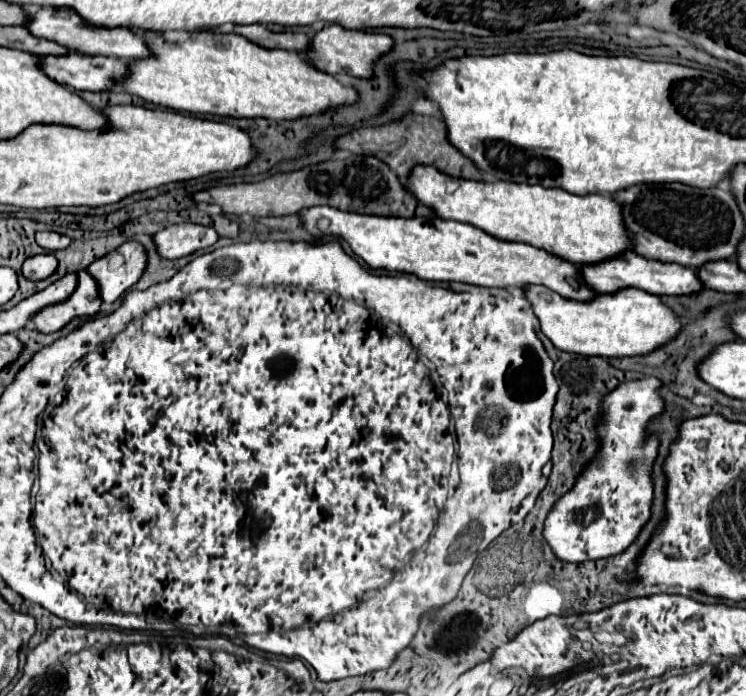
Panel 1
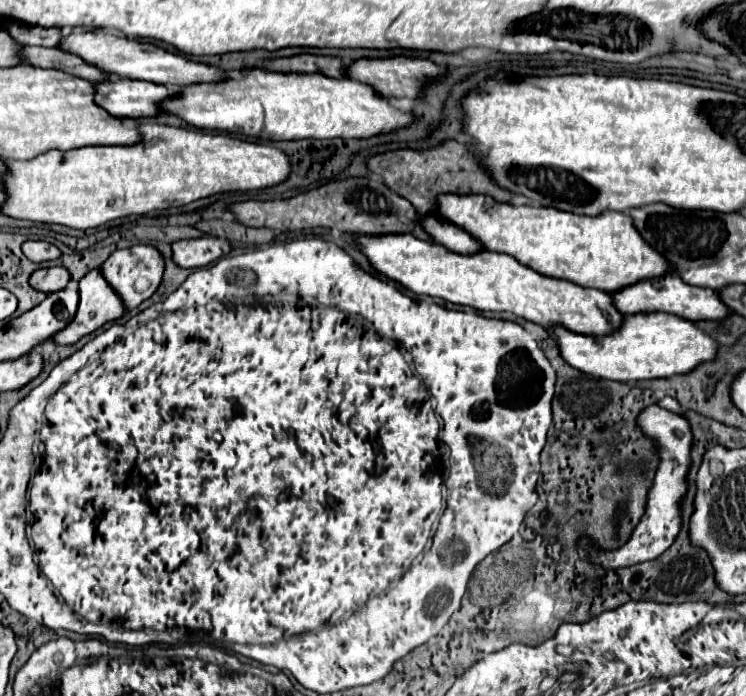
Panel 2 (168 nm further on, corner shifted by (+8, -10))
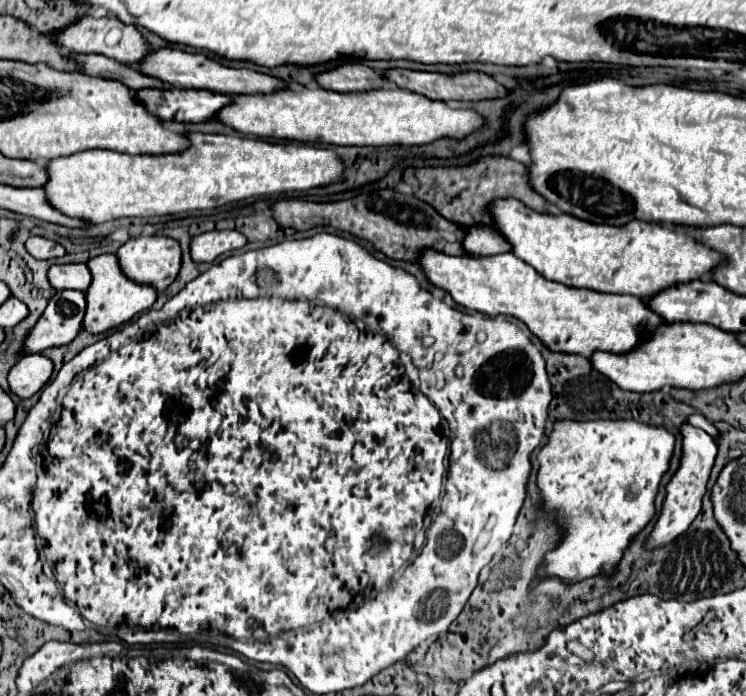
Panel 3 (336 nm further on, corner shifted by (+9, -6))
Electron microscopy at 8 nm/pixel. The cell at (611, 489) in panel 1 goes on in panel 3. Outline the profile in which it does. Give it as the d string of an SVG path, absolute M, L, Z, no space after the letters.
M689 423L683 425L683 457L681 457L681 467L679 471L673 475L671 483L667 485L667 497L663 503L663 511L657 519L657 525L647 541L647 547L661 547L671 543L677 535L681 535L683 531L687 531L687 527L693 523L693 519L699 515L701 511L701 501L703 495L707 491L707 481L715 463L715 455L717 455L717 445L715 441L701 429L691 427Z

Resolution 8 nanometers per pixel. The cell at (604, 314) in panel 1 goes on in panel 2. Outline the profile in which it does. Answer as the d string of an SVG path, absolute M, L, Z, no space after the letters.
M634 313L612 335L580 335L564 327L552 327L560 357L594 377L612 381L640 381L656 377L672 377L692 371L698 363L714 359L718 343L702 333L694 323L670 313Z

